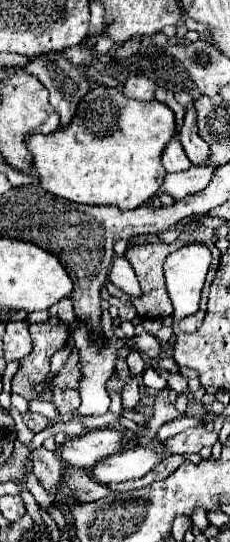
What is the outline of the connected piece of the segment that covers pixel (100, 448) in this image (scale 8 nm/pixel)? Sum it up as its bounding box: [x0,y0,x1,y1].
[60,429,122,467]

